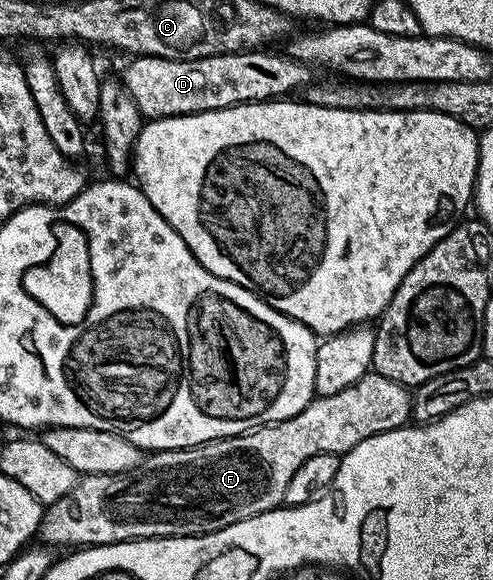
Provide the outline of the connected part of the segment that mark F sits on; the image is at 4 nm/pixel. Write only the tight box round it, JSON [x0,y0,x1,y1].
[39,372,413,548]

